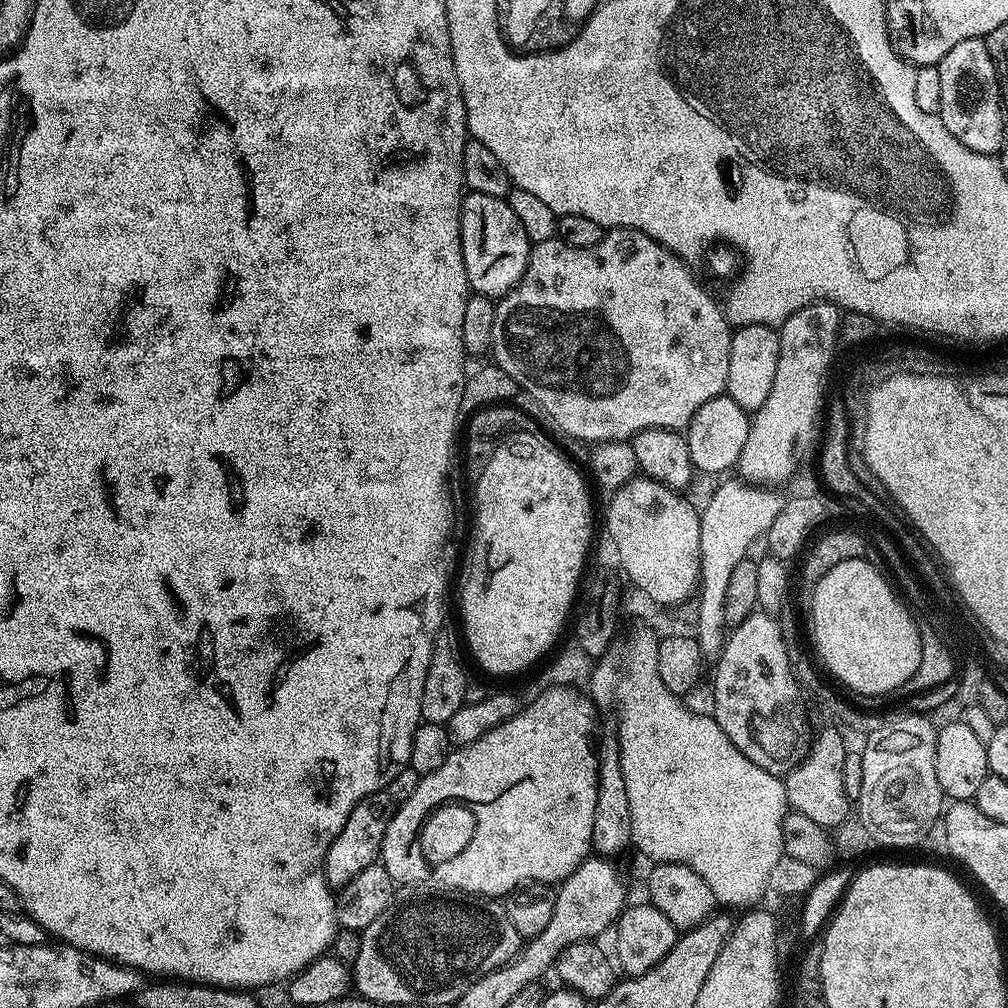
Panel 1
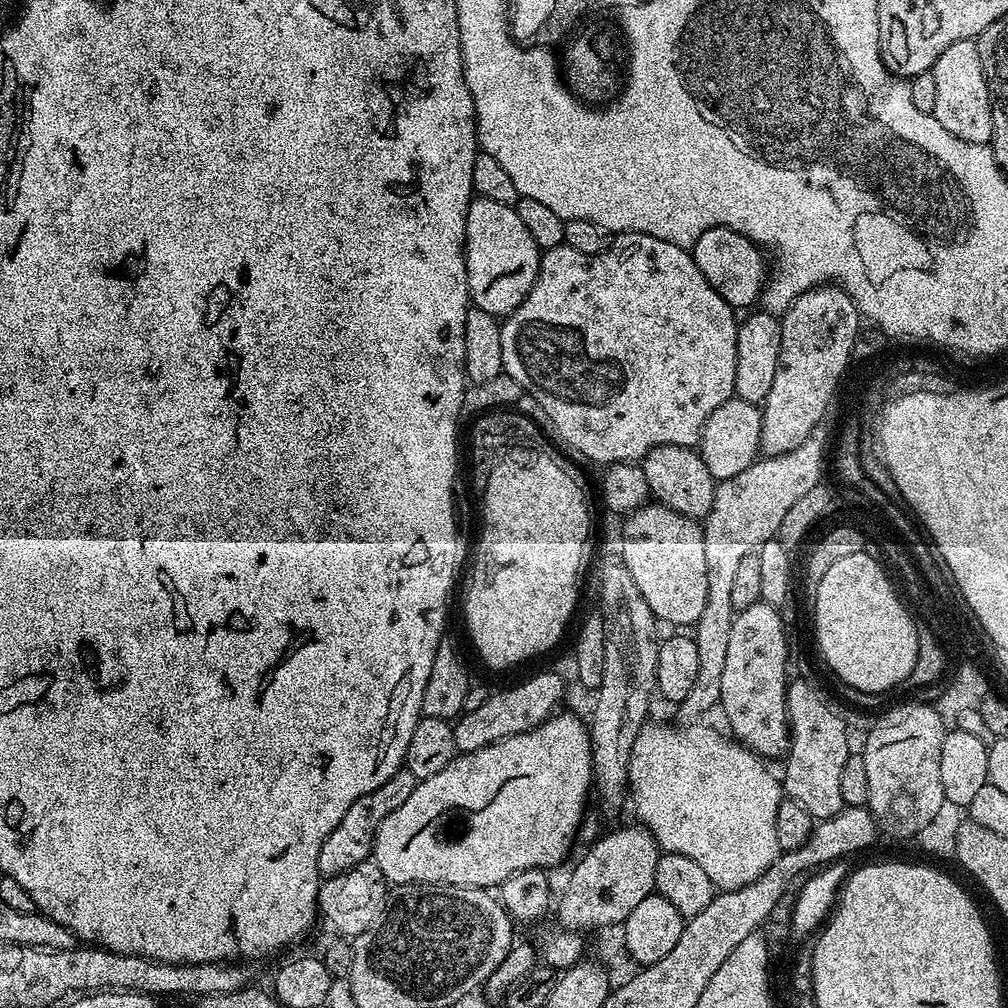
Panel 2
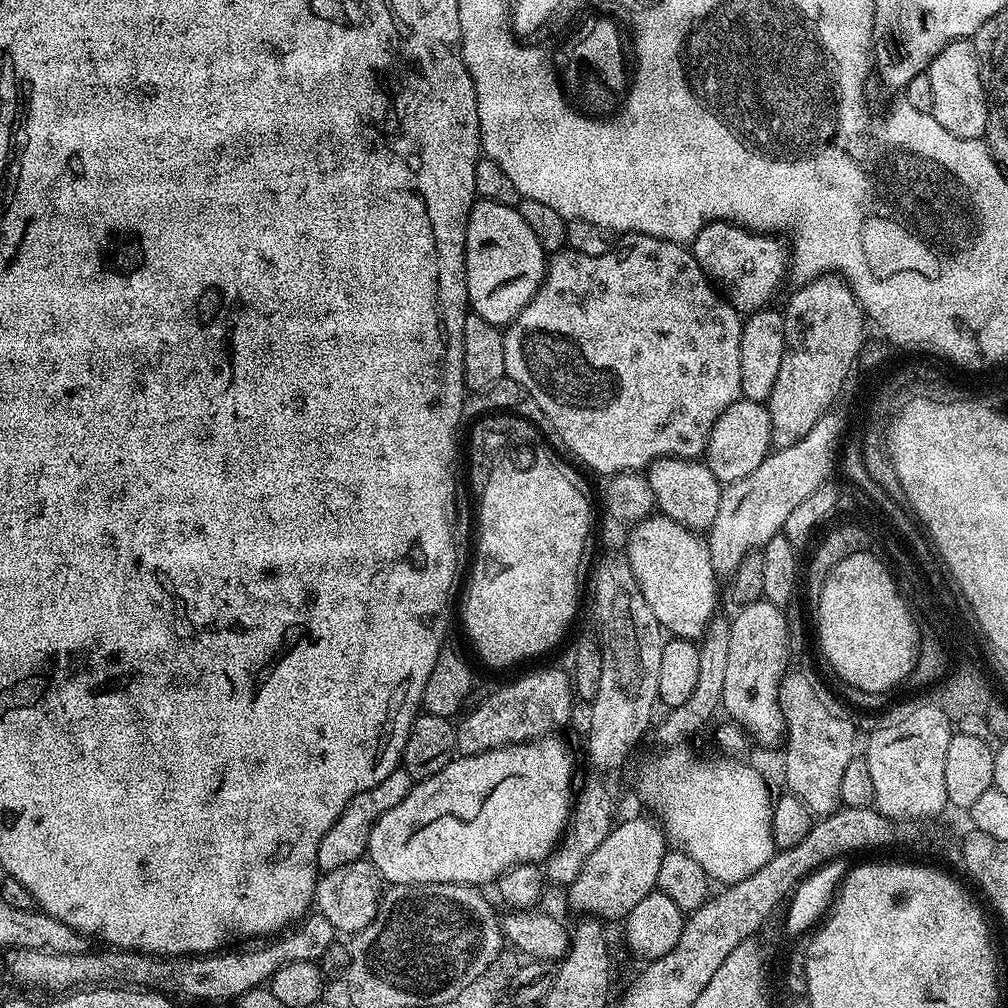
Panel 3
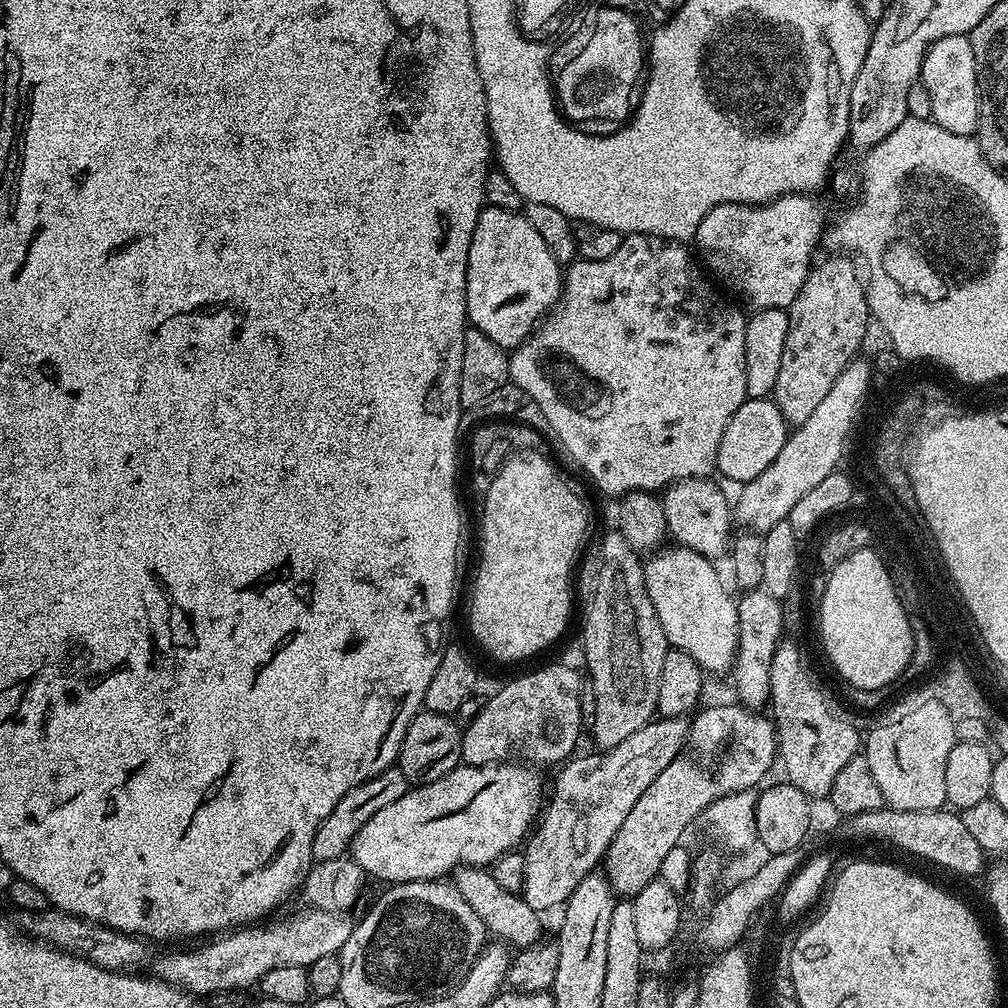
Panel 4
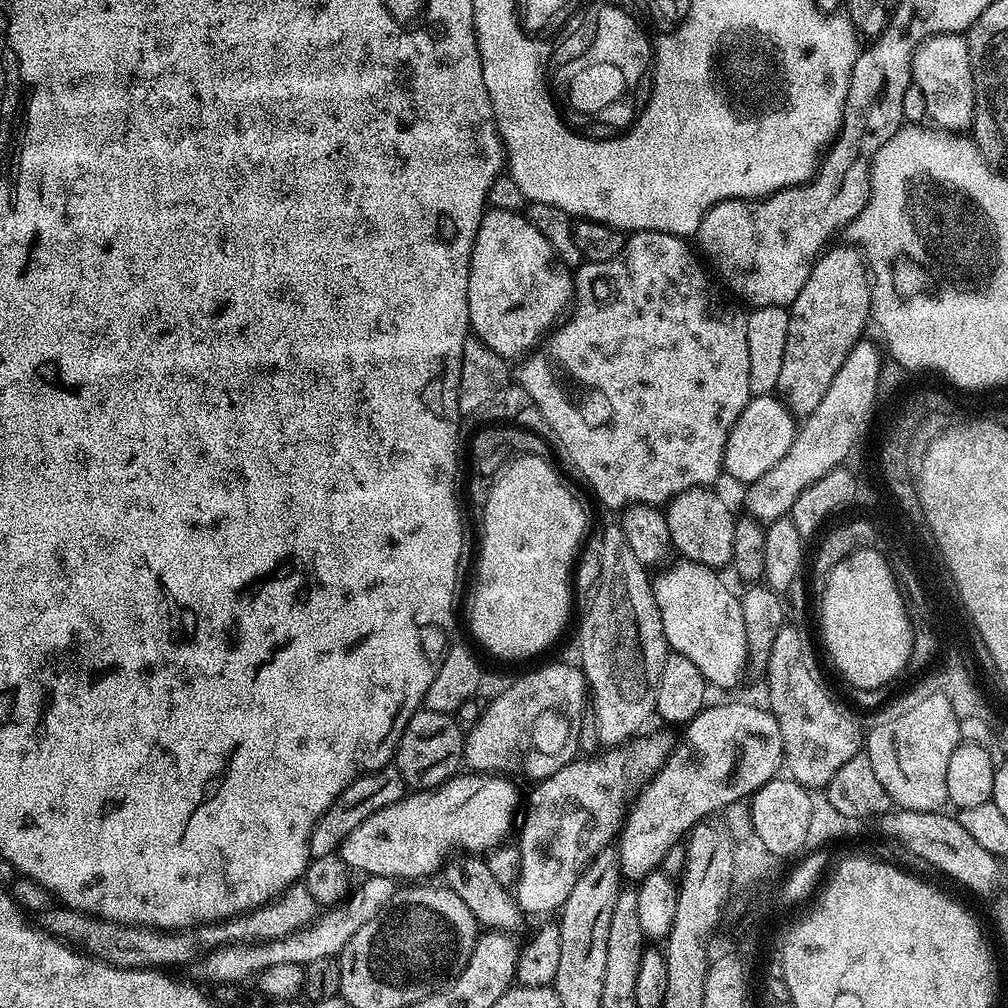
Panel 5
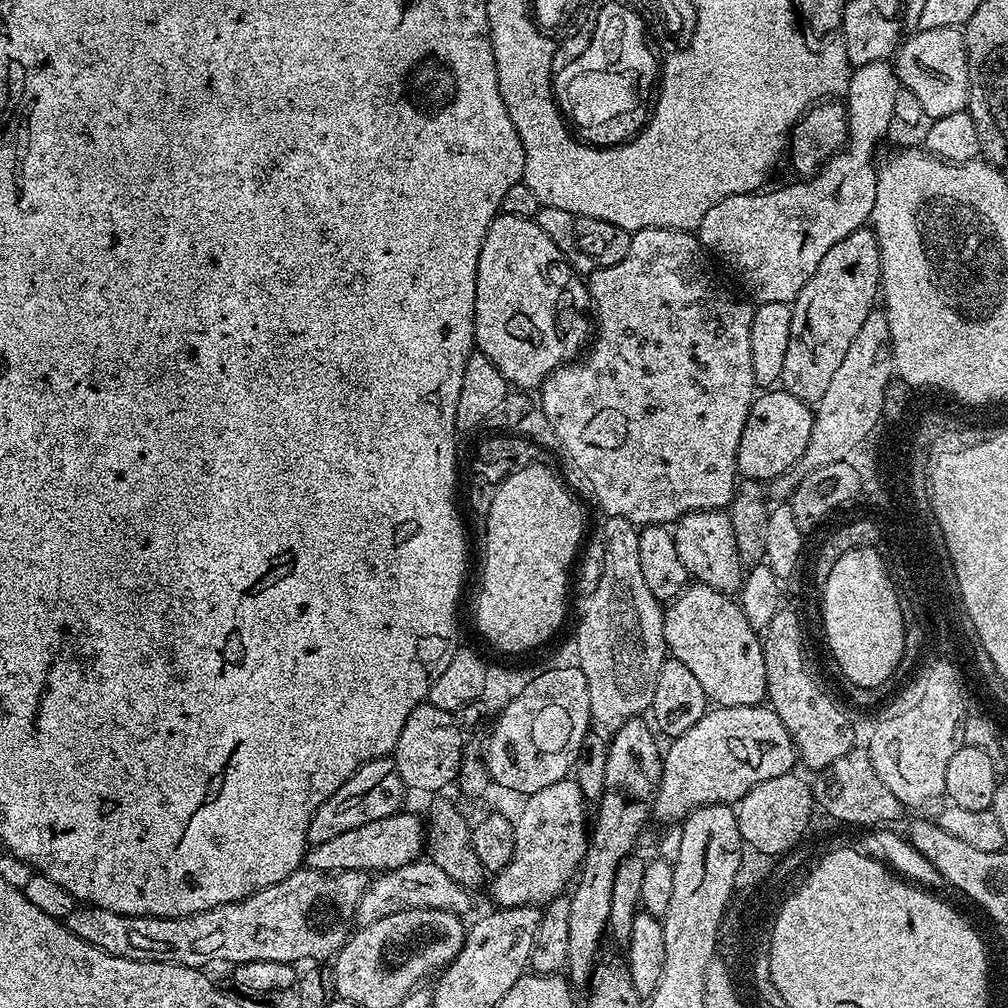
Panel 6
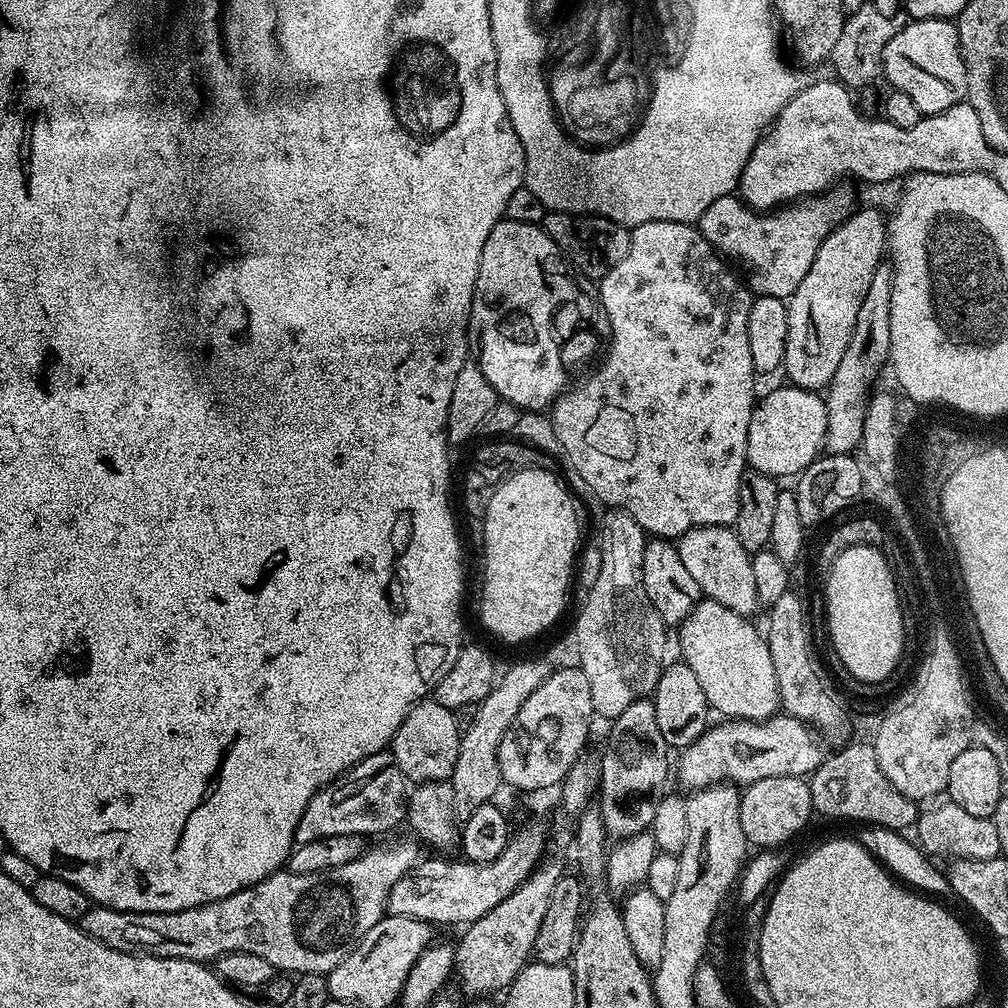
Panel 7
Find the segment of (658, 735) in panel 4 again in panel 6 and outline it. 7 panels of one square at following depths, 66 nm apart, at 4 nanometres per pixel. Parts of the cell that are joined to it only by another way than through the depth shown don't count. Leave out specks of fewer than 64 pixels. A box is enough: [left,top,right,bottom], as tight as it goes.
[491,779,590,908]

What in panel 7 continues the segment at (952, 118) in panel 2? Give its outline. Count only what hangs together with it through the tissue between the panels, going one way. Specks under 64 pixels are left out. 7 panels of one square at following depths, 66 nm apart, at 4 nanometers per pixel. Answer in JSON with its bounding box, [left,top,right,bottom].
[882,19,968,116]

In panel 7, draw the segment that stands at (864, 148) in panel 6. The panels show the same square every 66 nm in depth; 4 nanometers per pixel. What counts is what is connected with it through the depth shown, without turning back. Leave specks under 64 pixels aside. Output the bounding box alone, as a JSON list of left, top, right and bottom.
[698,186,857,301]

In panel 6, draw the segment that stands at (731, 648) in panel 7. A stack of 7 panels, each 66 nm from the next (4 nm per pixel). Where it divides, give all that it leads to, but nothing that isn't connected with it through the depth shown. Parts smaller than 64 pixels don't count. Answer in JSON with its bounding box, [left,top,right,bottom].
[664,582,768,708]

